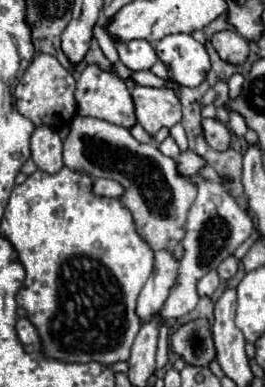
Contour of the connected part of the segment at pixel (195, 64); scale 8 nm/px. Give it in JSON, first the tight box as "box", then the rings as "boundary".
{"box":[156,35,210,87],"boundary":[[[192,35],[164,37],[156,43],[156,55],[170,69],[172,79],[184,87],[198,87],[210,71],[208,53]]]}

